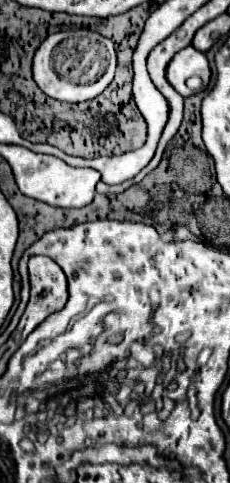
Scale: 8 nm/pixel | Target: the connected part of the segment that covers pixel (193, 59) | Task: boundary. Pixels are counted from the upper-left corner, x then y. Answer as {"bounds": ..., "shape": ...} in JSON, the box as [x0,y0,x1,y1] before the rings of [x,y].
{"bounds":[166,46,210,98],"shape":[[[186,46],[180,52],[176,52],[176,56],[170,60],[166,72],[168,72],[166,80],[170,82],[170,86],[184,98],[194,94],[194,90],[190,90],[186,86],[188,78],[200,76],[204,82],[204,88],[208,86],[208,80],[210,80],[210,66],[208,66],[206,56],[192,46]]]}

